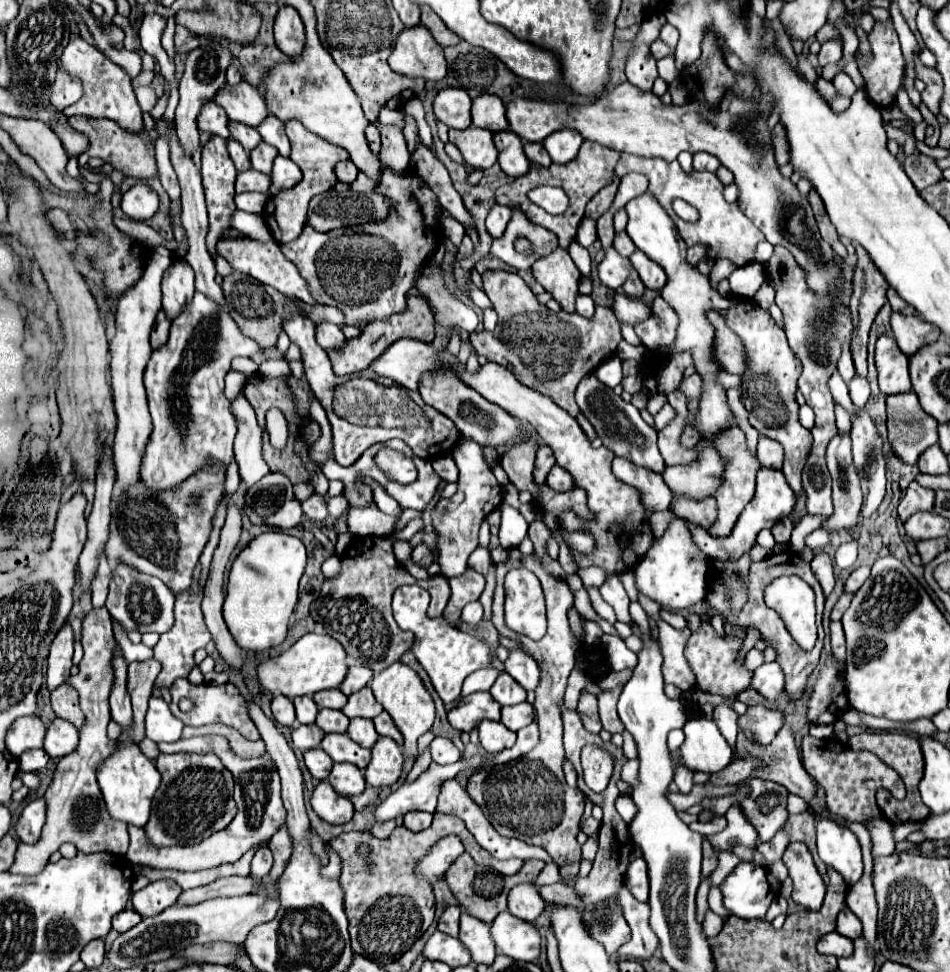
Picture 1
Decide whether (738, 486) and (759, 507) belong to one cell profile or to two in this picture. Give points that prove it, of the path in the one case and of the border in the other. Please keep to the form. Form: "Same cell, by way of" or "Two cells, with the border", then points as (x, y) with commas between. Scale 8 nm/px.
Two cells, with the border (708, 530), (708, 534), (717, 537), (726, 538), (726, 536), (730, 535), (735, 523), (742, 515), (743, 509), (754, 497), (756, 476), (761, 467)

